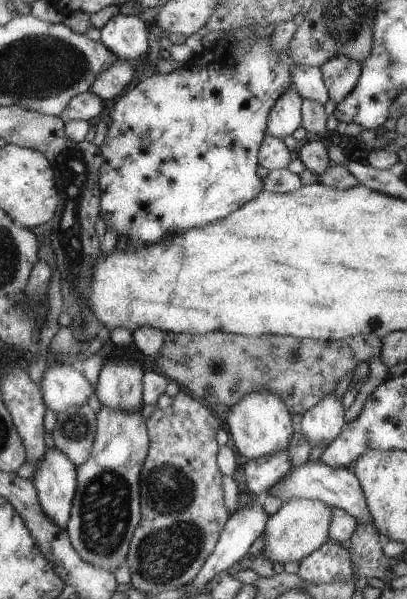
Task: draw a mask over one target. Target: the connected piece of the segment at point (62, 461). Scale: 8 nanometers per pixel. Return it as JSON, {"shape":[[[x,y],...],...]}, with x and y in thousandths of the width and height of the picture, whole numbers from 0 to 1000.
{"shape":[[[147,748],[113,751],[79,798],[108,858],[147,883],[172,865],[187,825],[187,776]]]}

